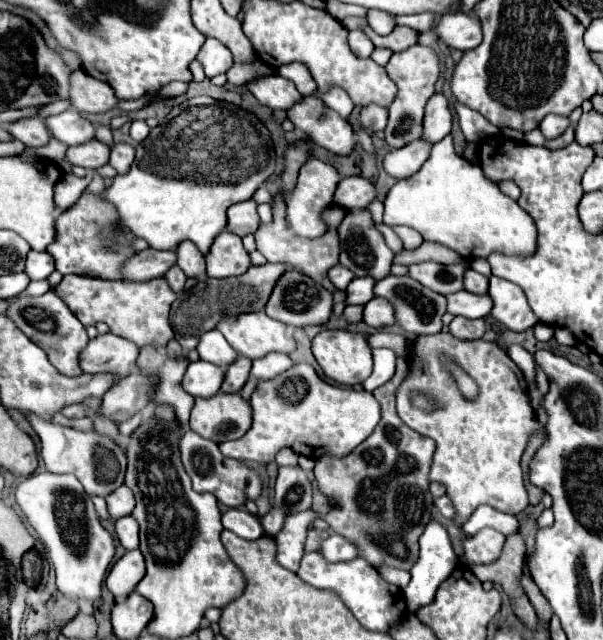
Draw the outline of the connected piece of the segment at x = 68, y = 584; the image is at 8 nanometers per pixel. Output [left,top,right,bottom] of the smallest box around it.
[16,472,116,614]

